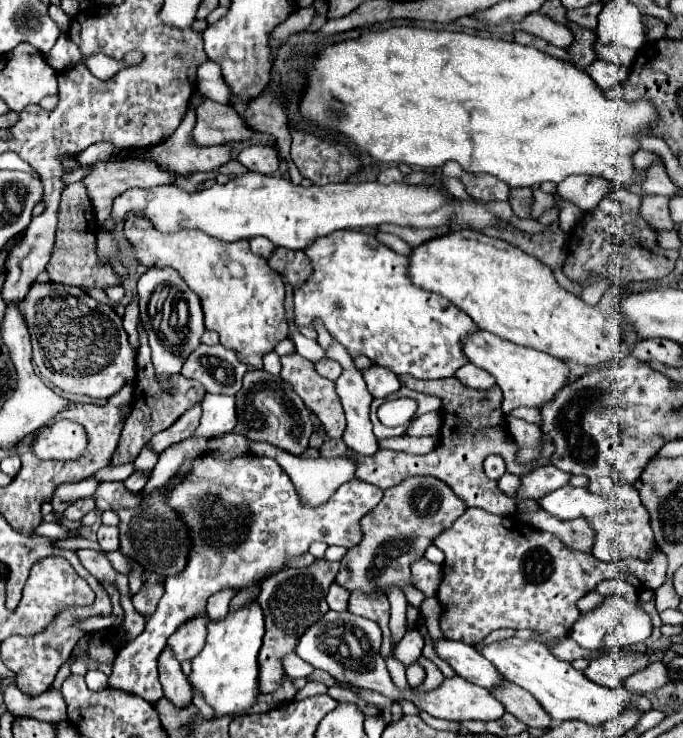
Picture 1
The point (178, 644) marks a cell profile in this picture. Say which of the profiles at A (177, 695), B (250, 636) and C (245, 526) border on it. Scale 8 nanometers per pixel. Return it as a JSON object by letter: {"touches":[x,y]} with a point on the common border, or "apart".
{"A":{"touches":[172,654]},"B":{"touches":[205,640]},"C":{"touches":[181,625]}}

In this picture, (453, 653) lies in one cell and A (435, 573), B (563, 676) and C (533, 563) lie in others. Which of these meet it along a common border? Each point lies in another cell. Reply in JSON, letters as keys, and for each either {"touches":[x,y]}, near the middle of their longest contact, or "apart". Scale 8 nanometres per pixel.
{"A":"apart","B":{"touches":[492,665]},"C":{"touches":[460,641]}}

